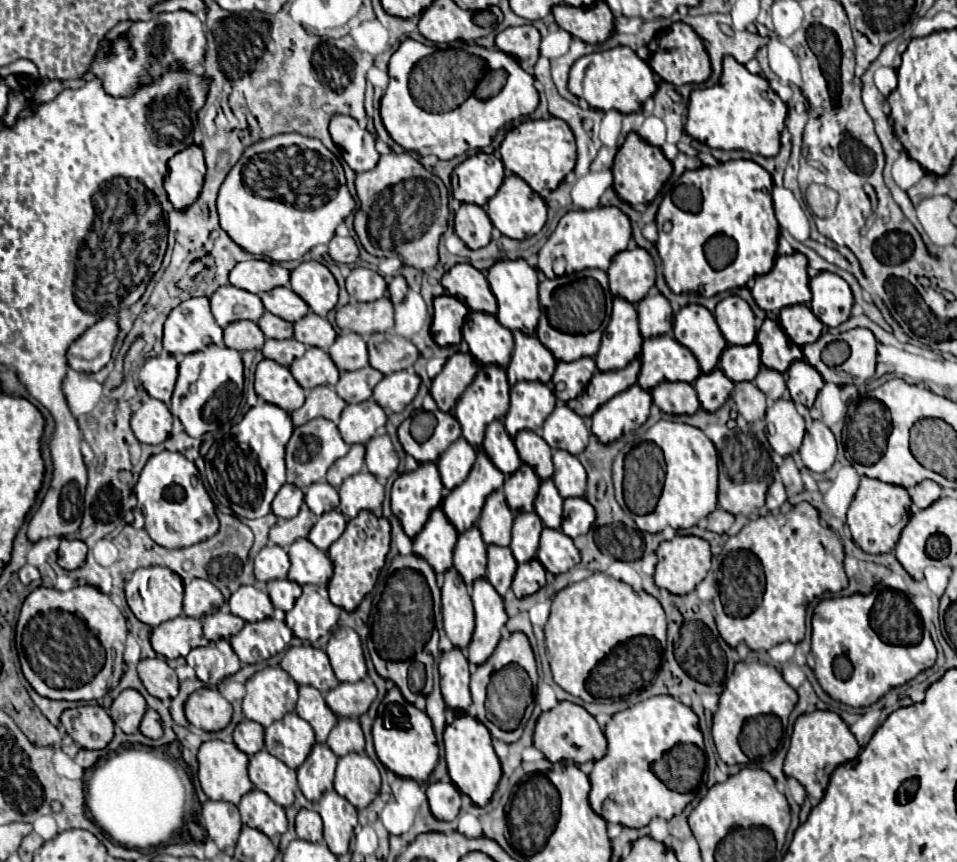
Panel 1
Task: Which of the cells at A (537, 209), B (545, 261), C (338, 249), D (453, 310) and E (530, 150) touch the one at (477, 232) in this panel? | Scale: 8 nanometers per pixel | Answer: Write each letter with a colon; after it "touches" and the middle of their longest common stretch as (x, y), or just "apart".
A: touches (488, 216)
B: apart
C: apart
D: apart
E: apart

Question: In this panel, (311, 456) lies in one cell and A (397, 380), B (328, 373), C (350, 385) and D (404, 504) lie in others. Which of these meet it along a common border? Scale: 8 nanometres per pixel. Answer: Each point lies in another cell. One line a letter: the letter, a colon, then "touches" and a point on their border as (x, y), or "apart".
A: apart
B: apart
C: apart
D: apart

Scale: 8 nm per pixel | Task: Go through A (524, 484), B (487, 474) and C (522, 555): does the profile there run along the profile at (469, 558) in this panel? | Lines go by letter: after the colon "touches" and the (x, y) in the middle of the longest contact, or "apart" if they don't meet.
A: apart
B: touches (467, 530)
C: apart

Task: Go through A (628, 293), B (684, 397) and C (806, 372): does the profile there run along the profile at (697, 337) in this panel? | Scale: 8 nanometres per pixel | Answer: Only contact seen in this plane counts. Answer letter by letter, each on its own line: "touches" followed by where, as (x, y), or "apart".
A: apart
B: apart
C: apart

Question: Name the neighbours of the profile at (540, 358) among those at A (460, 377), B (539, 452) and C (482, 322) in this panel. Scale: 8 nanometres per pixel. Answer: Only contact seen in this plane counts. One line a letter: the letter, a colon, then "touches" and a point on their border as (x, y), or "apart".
A: apart
B: apart
C: touches (512, 351)

